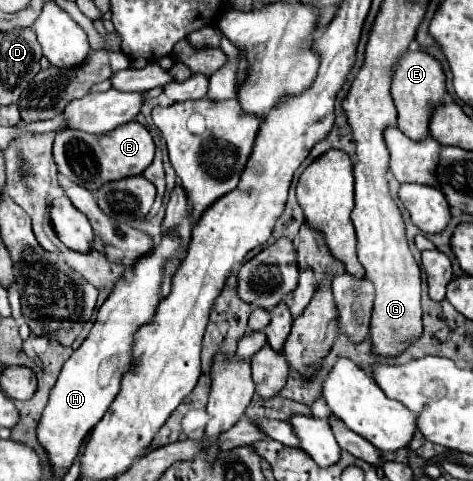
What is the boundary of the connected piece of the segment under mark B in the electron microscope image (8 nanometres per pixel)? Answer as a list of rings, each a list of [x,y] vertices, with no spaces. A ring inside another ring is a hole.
[[[130,121],[106,135],[92,135],[92,133],[68,129],[68,131],[56,133],[56,139],[54,139],[54,163],[58,171],[70,181],[90,191],[96,191],[100,185],[108,181],[142,173],[152,163],[152,159],[154,159],[152,135],[138,121]],[[86,149],[90,151],[90,157],[94,159],[86,159]]]

